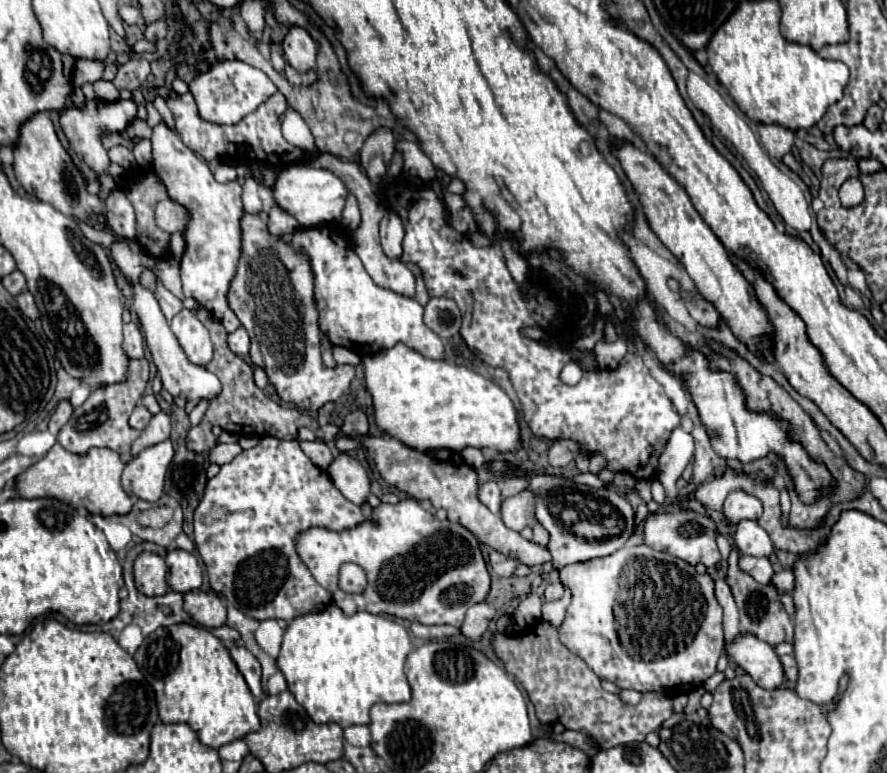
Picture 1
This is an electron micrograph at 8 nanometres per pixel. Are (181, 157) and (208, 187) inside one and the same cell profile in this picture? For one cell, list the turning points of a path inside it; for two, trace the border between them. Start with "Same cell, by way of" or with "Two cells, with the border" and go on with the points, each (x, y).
Same cell, by way of (197, 178)

